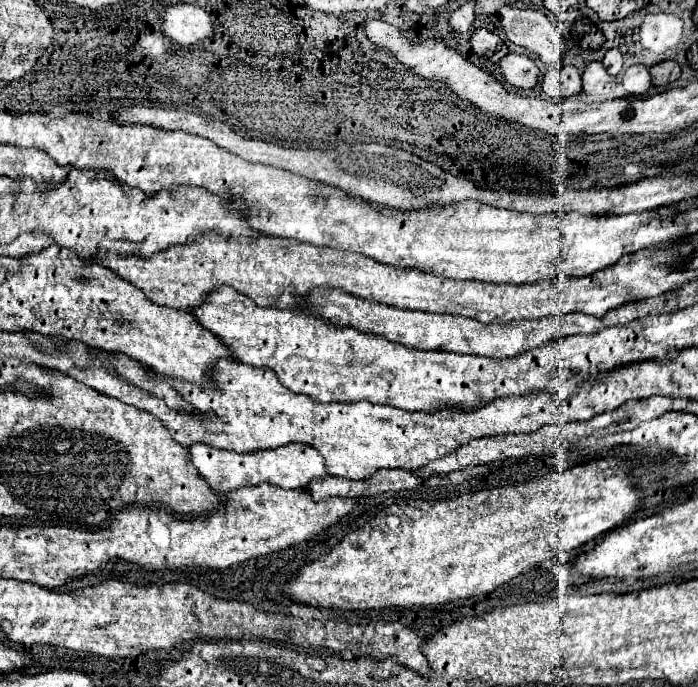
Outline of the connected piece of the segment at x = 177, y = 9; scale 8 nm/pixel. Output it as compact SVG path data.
M178 4L170 6L162 18L162 30L180 46L198 44L206 38L214 36L212 20L208 12L204 12L196 4Z

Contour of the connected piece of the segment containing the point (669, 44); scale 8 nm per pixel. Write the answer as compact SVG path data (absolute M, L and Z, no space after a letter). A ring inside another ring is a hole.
M656 12L646 14L640 26L640 42L644 48L664 54L674 50L682 40L682 20L674 14Z

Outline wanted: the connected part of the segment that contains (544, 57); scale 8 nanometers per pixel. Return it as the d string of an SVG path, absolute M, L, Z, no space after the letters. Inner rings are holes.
M504 6L500 10L500 18L508 40L528 48L544 64L556 64L564 56L566 46L562 36L540 10Z

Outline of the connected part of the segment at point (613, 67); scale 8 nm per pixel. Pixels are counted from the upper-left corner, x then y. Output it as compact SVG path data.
M610 48L610 50L604 54L602 64L604 64L604 68L608 70L608 74L618 76L620 70L622 70L622 52L620 52L618 48Z

